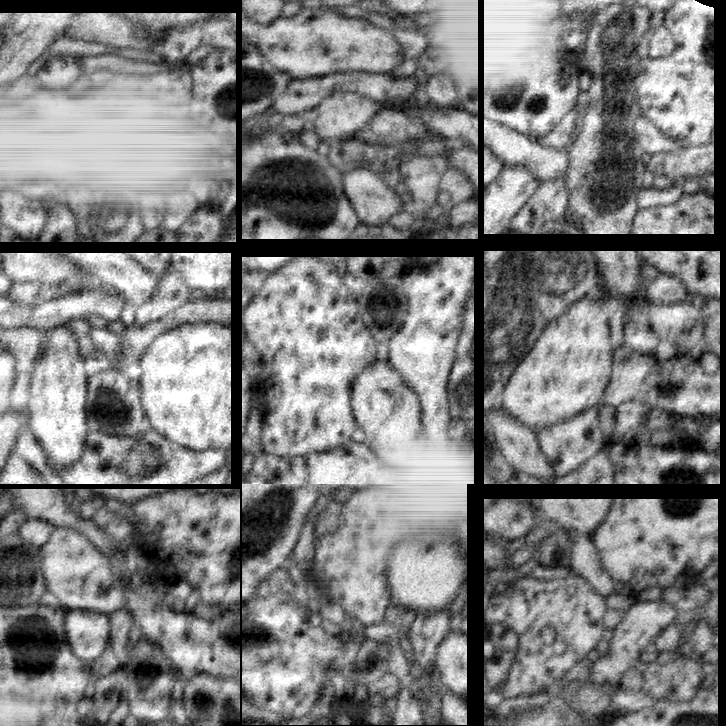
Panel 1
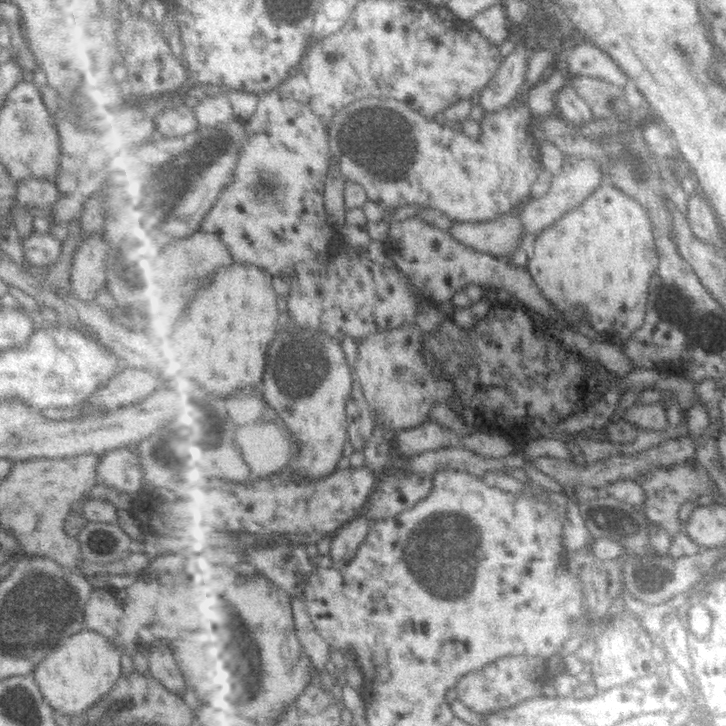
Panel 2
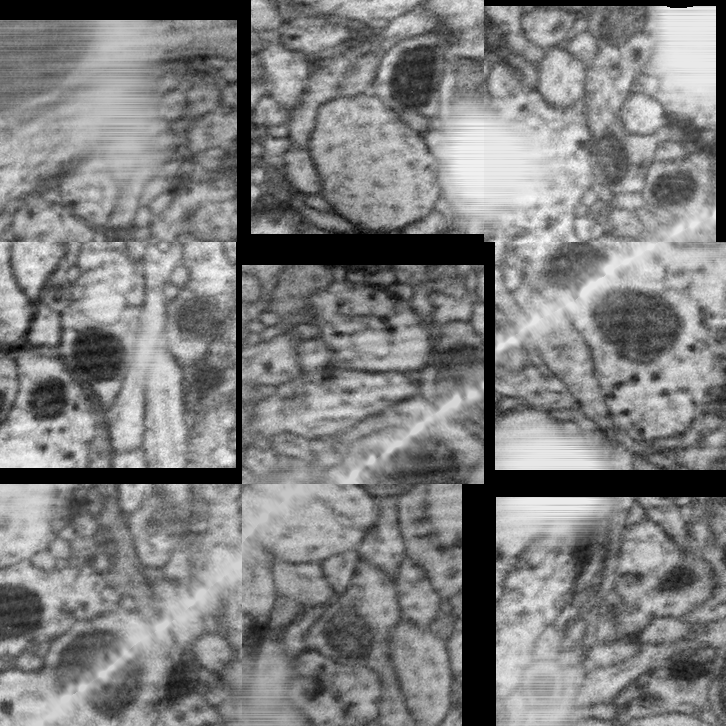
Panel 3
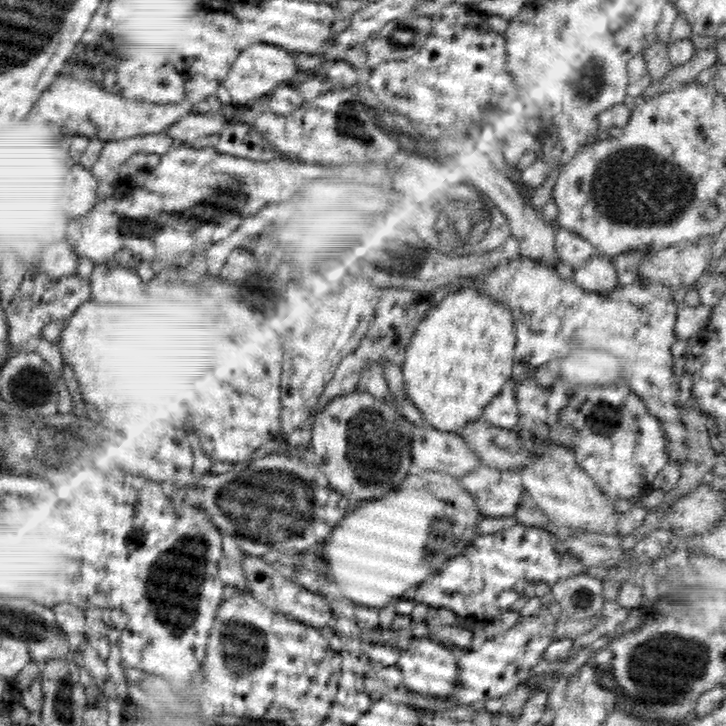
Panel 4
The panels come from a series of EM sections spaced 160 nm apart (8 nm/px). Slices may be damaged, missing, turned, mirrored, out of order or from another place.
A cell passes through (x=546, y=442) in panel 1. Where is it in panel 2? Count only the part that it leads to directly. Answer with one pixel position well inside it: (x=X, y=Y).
(x=130, y=385)

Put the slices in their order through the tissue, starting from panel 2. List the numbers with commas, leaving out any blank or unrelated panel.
2, 3, 4, 1

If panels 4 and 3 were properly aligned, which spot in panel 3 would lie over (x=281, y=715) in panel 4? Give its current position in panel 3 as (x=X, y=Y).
(x=690, y=377)

